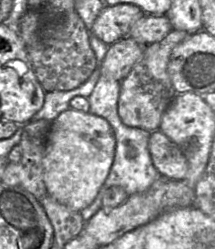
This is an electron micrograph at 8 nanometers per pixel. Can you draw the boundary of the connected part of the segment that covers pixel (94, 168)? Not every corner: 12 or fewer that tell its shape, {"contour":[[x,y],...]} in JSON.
{"contour":[[69,108],[43,157],[47,195],[73,211],[114,161],[104,118]]}

